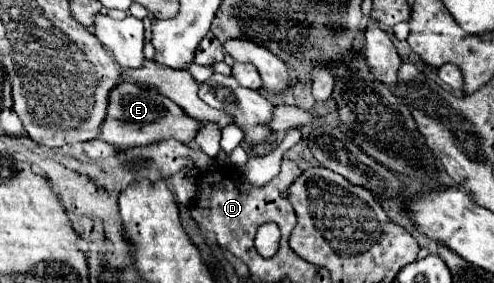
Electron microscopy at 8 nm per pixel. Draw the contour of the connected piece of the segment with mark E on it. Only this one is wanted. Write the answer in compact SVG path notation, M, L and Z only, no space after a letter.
M119 81L117 87L113 87L109 93L107 119L103 121L97 139L111 143L115 147L121 147L121 149L149 145L149 143L155 143L161 139L171 139L171 137L181 143L189 143L195 137L197 127L199 127L199 121L185 115L185 111L181 111L181 107L177 107L165 95L145 89L141 85L137 87L137 83Z

